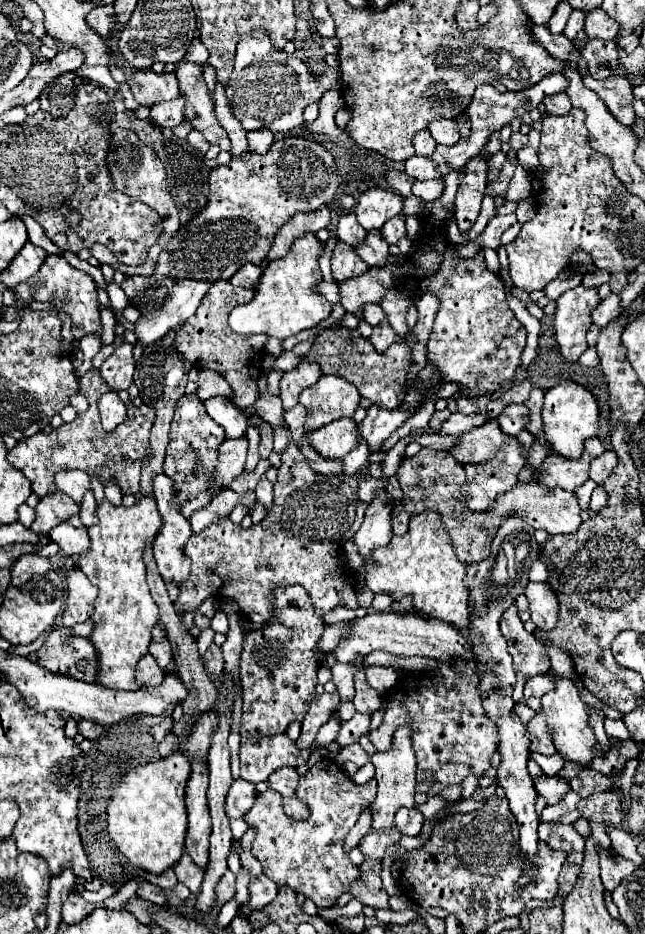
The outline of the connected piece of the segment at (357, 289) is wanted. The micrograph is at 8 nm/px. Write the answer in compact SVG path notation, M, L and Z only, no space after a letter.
M439 198L435 202L423 202L423 212L419 216L423 232L413 256L403 260L401 266L395 256L389 256L385 268L369 268L363 276L341 282L341 304L361 320L363 306L379 304L387 288L393 286L407 288L415 300L427 292L437 296L439 310L427 344L427 356L437 366L443 382L455 382L461 386L463 394L479 396L499 390L503 382L515 376L515 370L521 364L527 332L507 304L501 276L487 270L483 252L463 258L459 256L457 246L447 238L447 226L453 216L455 206L445 208Z

